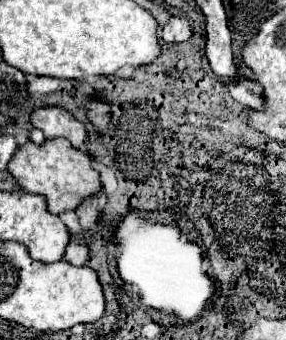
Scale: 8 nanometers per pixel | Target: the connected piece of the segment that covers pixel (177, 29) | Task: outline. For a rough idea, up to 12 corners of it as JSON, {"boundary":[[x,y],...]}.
{"boundary":[[171,16],[161,30],[163,42],[183,42],[193,36],[191,22]]}

